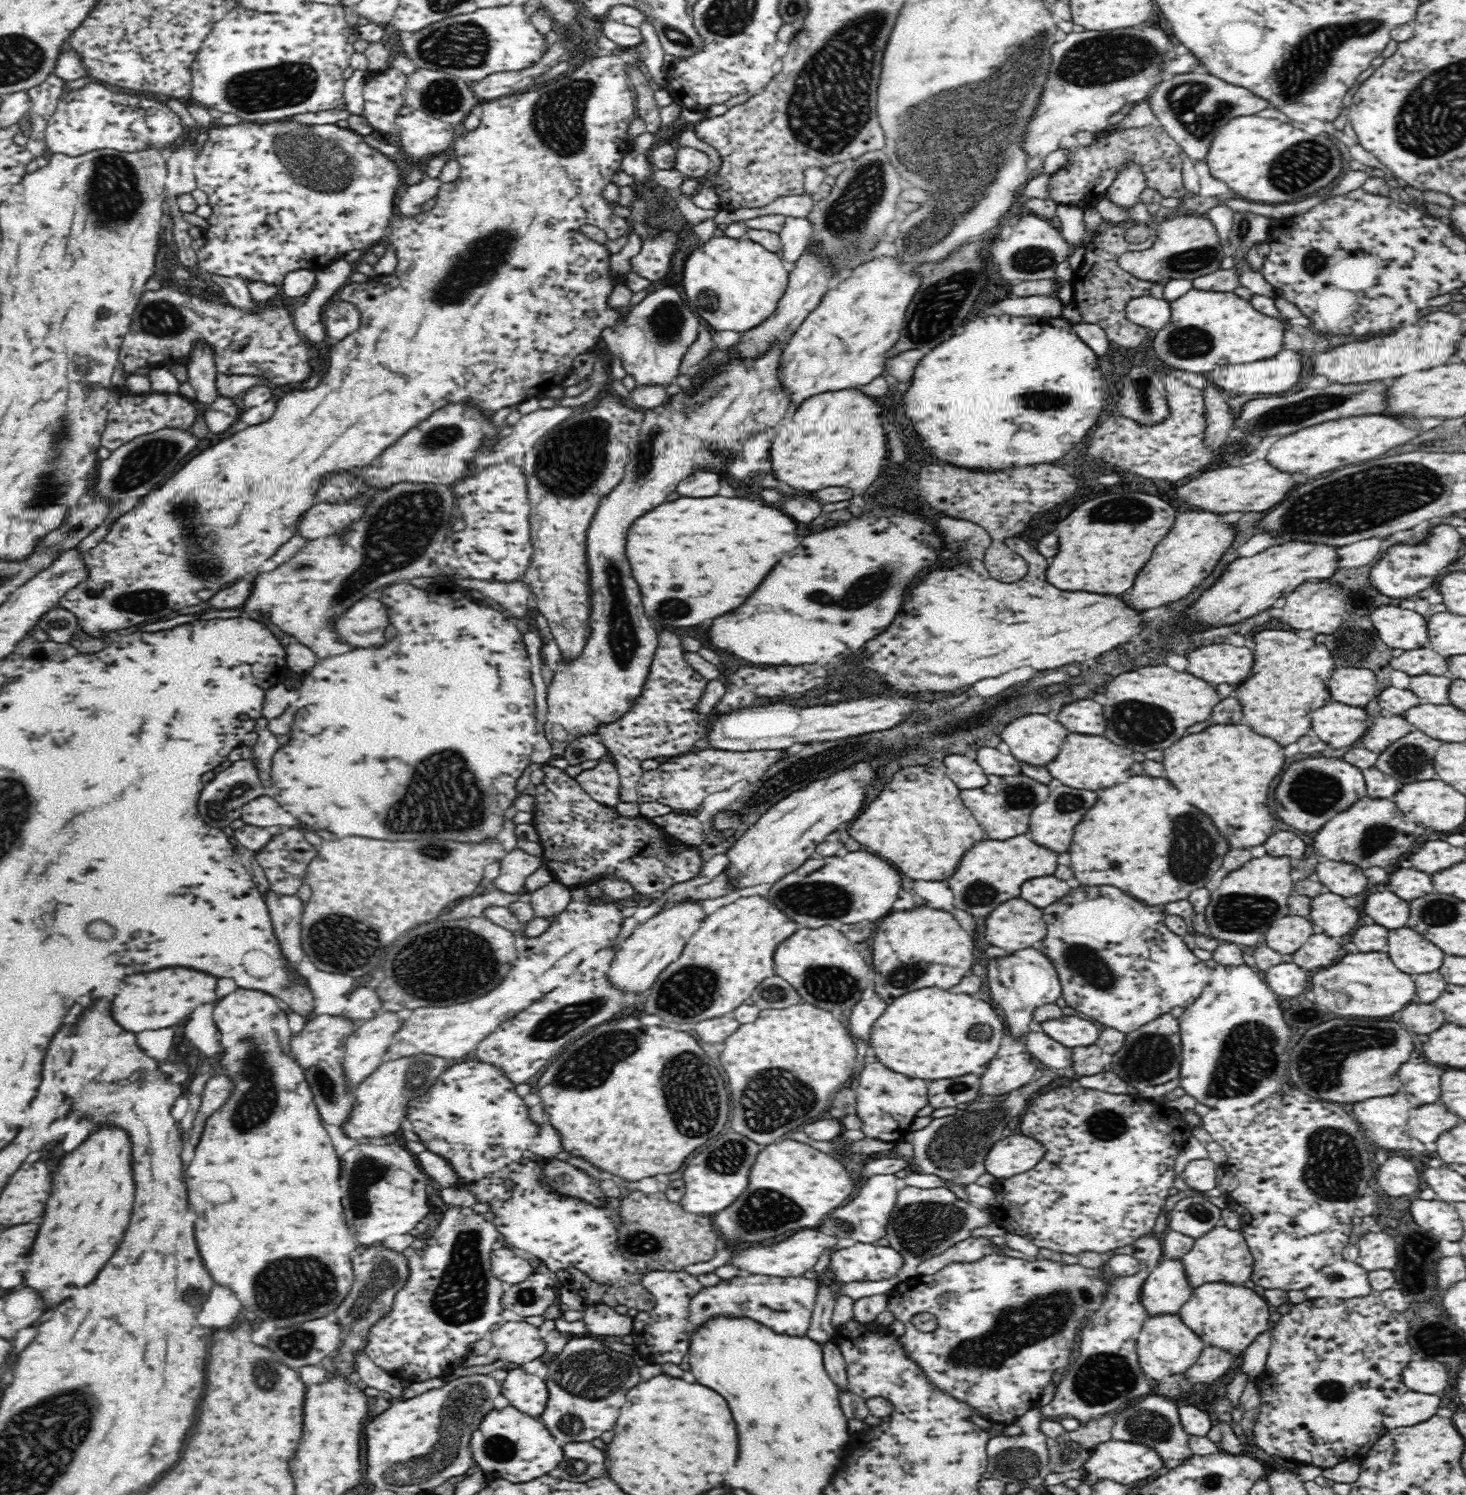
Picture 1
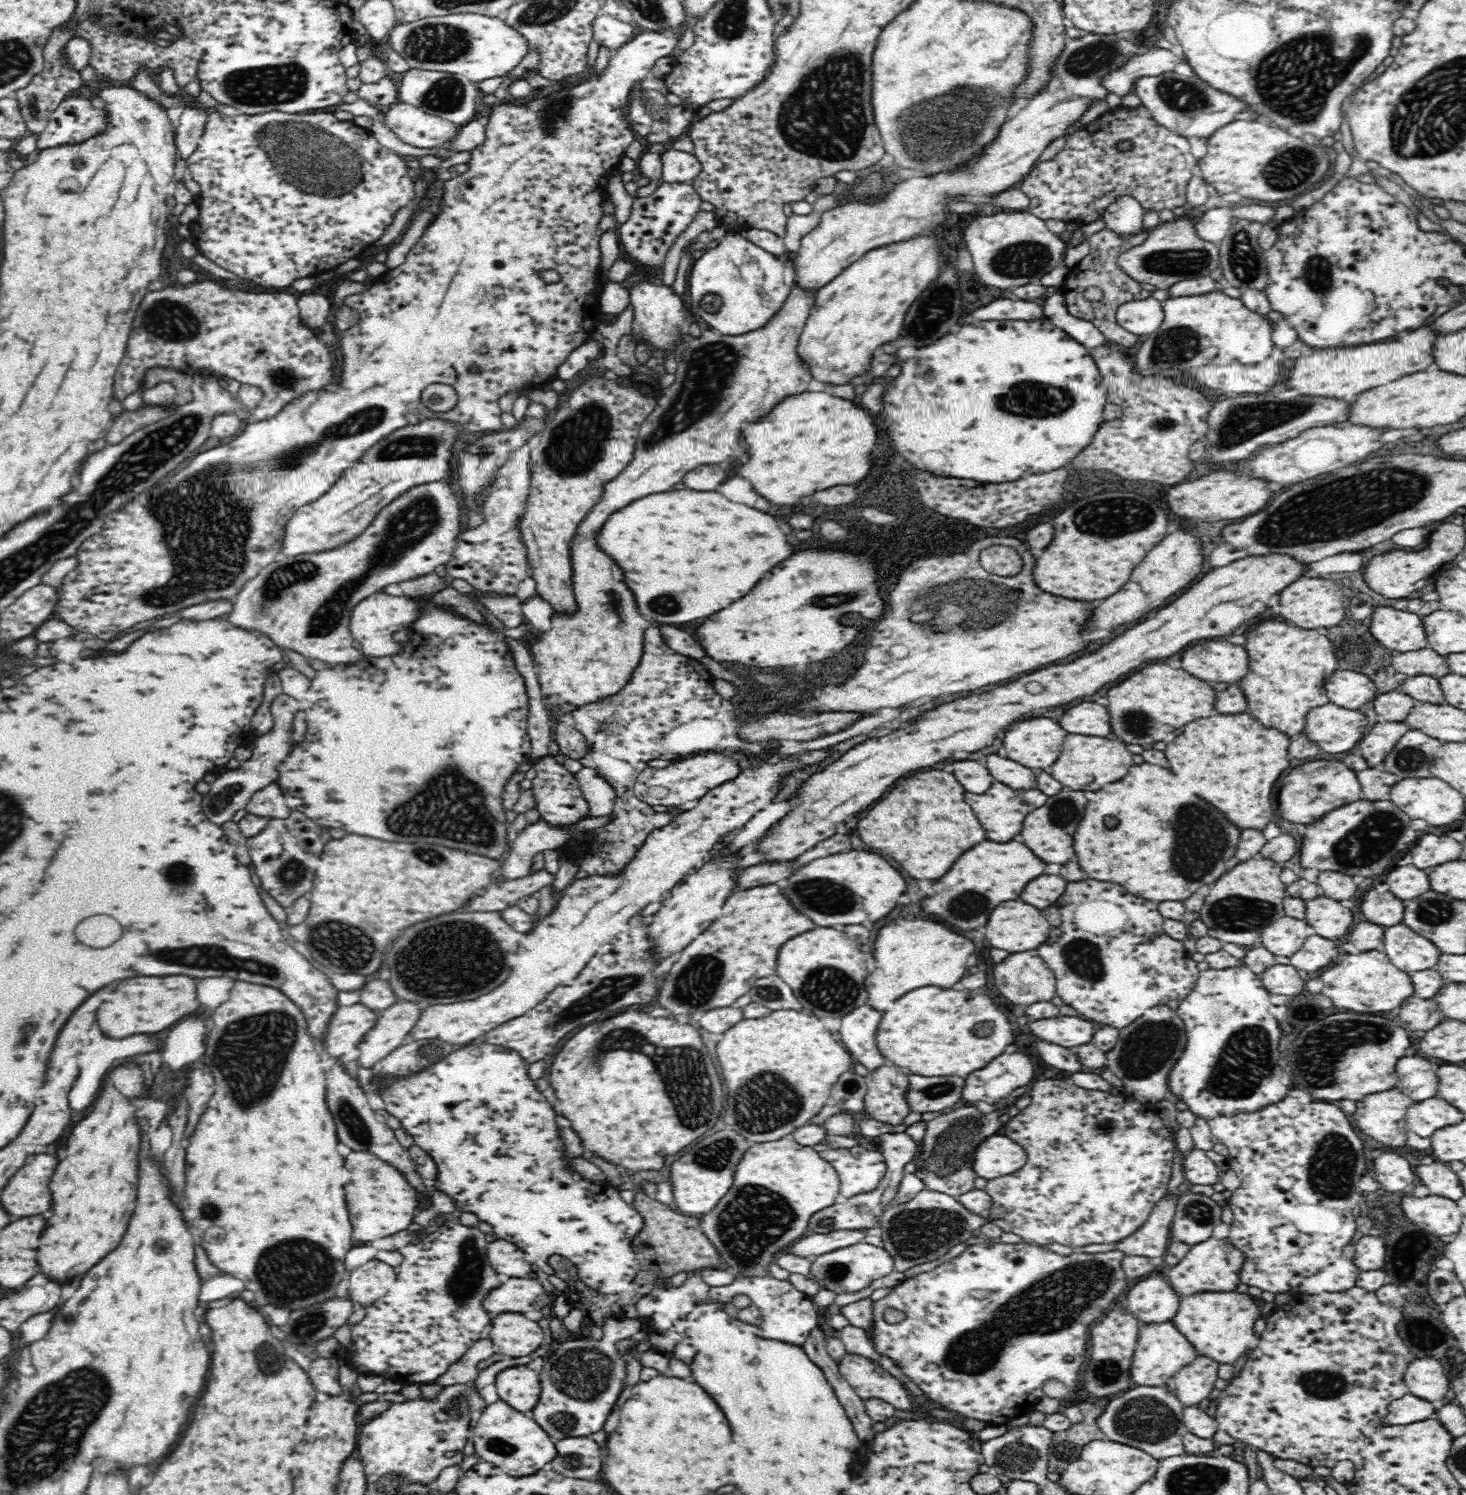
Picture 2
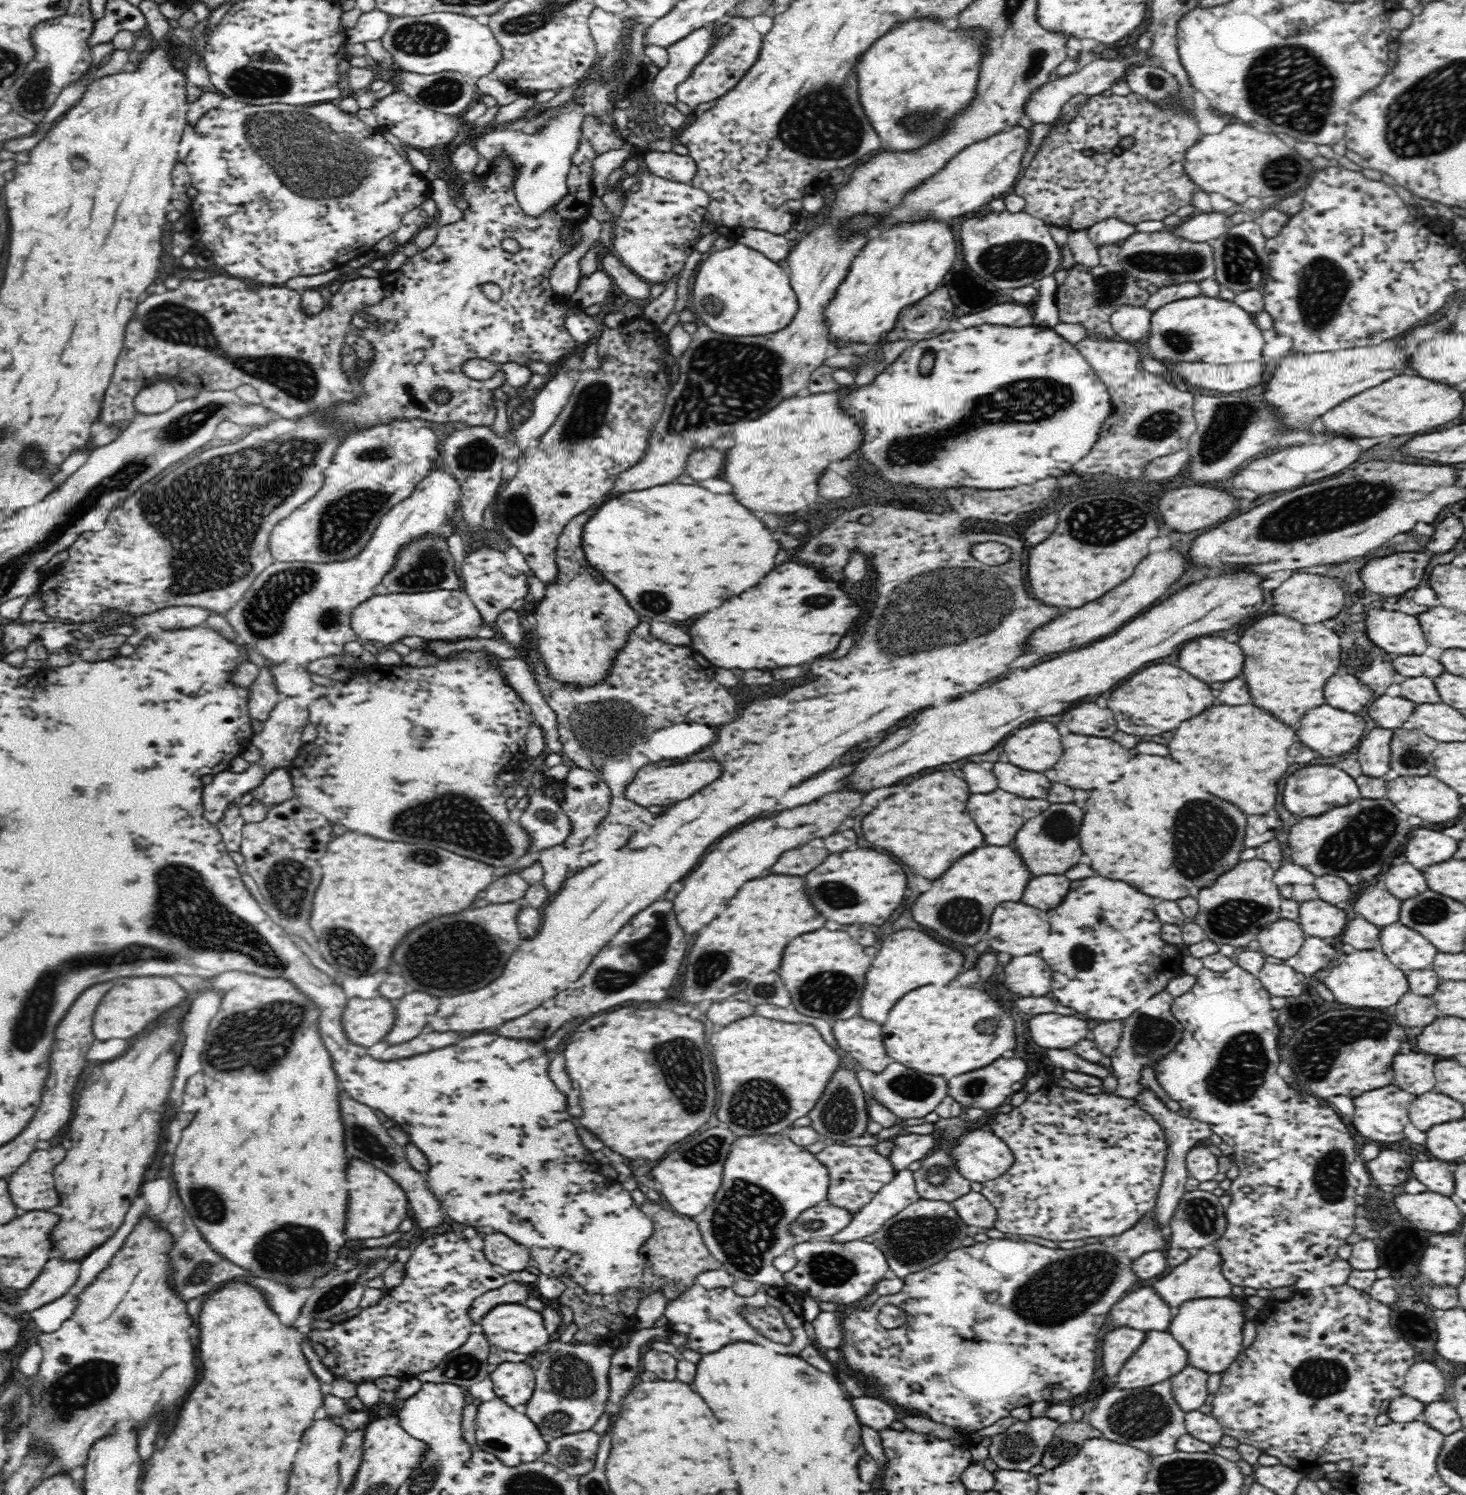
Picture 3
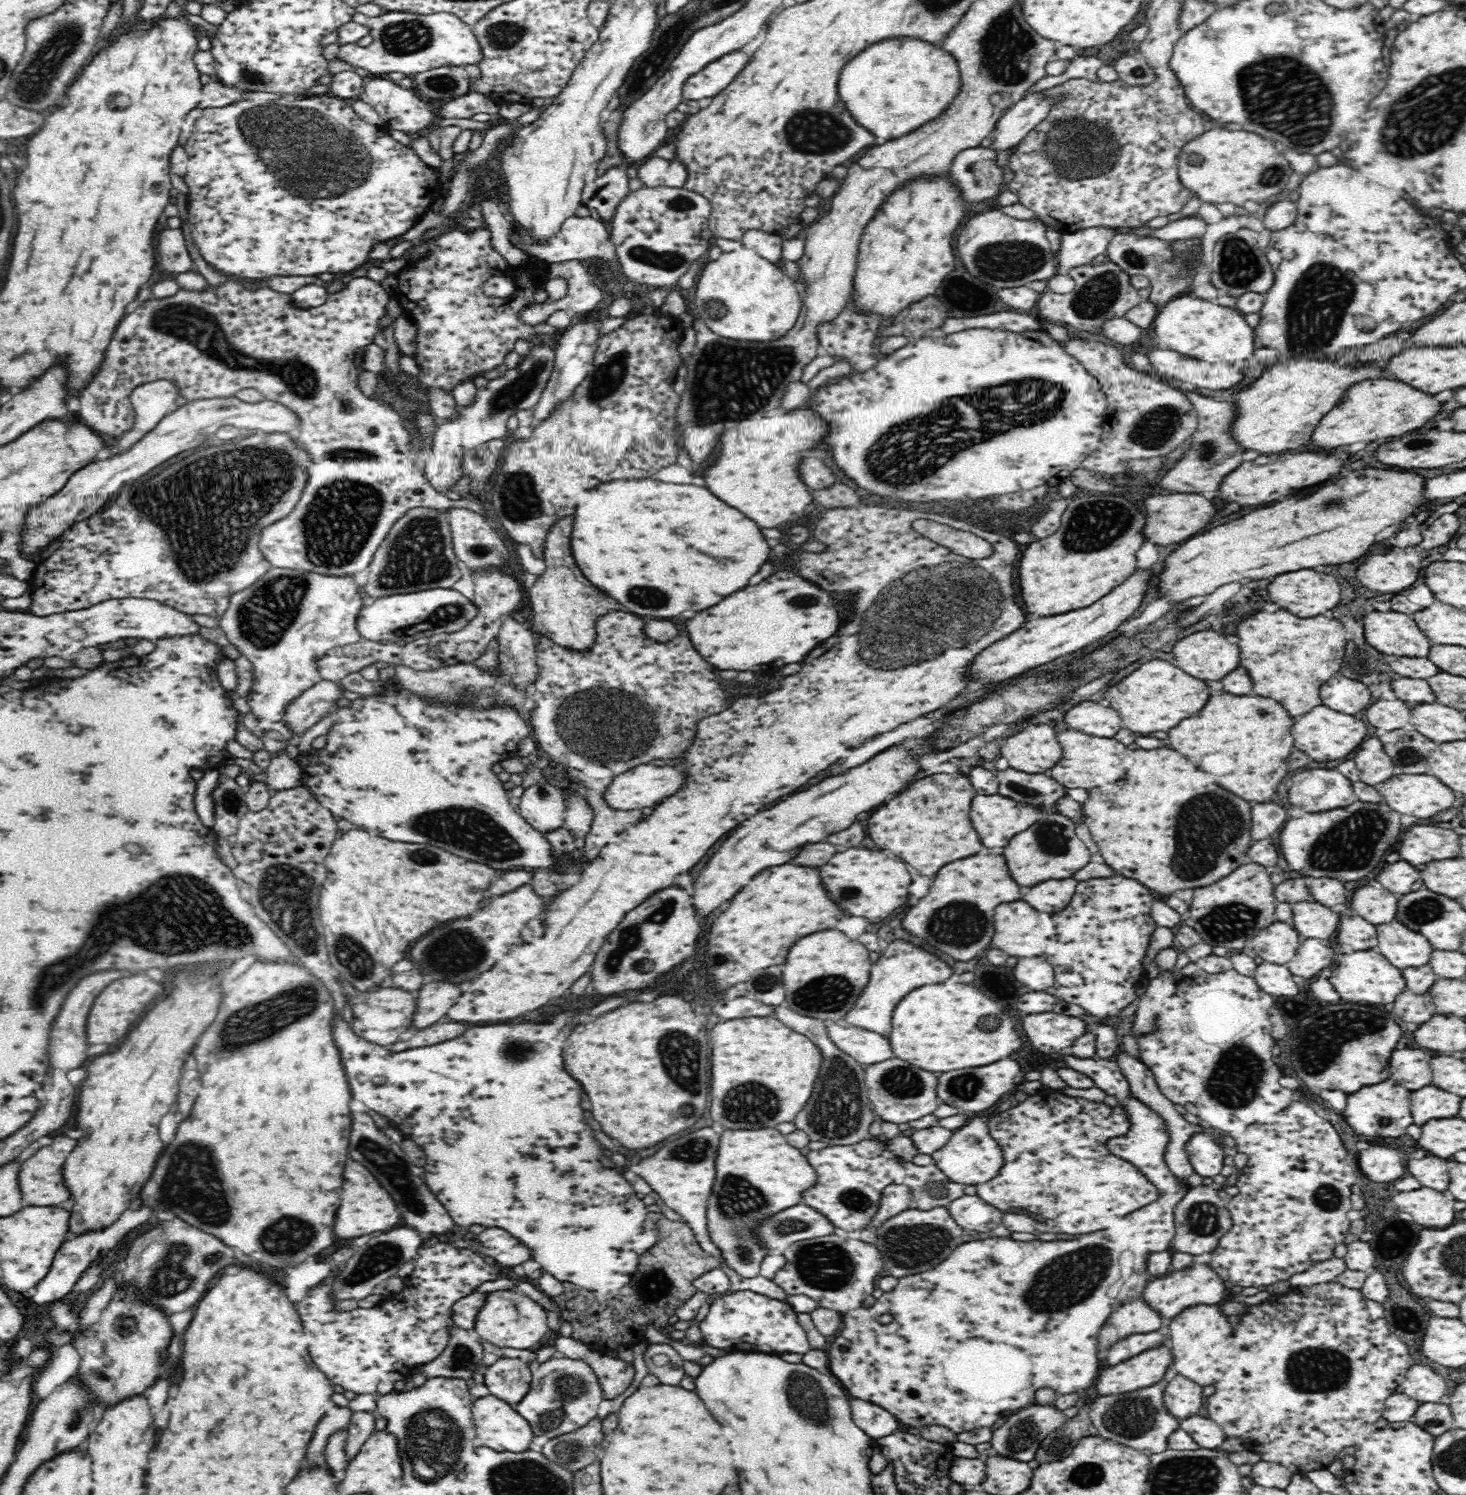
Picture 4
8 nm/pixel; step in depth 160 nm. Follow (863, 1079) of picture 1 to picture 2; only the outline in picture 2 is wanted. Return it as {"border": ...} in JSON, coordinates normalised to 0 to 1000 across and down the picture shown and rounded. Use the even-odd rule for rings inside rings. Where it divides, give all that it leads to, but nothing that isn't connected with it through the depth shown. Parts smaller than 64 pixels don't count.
{"border":[[[601,713],[590,720],[592,730],[589,734],[590,741],[596,748],[608,753],[614,753],[621,742],[618,738],[618,718],[611,714]]]}

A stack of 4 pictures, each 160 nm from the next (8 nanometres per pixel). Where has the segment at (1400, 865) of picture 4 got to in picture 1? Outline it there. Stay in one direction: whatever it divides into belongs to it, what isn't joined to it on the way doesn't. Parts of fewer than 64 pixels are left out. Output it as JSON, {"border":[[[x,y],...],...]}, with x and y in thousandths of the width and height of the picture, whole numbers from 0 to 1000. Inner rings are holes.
{"border":[[[955,581],[947,586],[947,595],[951,595],[958,602],[965,602],[978,597],[977,587],[966,581]]]}

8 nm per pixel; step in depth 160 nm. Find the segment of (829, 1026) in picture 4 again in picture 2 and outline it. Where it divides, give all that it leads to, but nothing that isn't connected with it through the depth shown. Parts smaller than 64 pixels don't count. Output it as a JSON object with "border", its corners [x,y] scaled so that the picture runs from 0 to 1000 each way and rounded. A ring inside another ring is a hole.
{"border":[[[593,673],[585,674],[574,680],[572,696],[582,707],[583,711],[589,713],[592,717],[604,712],[598,697],[598,691],[602,681],[602,677],[595,676]]]}

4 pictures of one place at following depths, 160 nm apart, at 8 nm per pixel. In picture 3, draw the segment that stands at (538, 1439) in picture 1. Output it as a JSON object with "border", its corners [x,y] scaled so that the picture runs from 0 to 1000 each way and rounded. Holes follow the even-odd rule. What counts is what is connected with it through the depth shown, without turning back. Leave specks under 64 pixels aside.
{"border":[[[341,934],[329,937],[325,940],[324,951],[325,969],[338,973],[347,981],[352,981],[355,978],[364,978],[370,974],[370,971],[372,971],[373,965],[370,962],[370,959],[367,957],[366,952],[362,950],[359,945],[352,944]]]}

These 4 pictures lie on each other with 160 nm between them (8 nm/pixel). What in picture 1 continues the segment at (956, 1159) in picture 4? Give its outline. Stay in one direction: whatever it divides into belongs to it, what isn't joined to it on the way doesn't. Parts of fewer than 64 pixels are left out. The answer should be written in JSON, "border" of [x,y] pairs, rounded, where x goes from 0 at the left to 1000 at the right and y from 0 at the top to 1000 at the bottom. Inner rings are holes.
{"border":[[[695,758],[690,759],[677,765],[673,772],[671,781],[680,789],[686,789],[705,781],[711,773],[711,765]]]}

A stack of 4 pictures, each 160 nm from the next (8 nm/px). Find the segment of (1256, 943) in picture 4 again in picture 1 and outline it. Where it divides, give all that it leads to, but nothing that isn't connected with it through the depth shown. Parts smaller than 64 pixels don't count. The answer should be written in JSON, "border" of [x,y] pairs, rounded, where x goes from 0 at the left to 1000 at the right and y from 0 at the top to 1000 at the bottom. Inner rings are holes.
{"border":[[[876,613],[863,623],[863,631],[875,639],[882,639],[896,625],[896,618],[892,613]]]}

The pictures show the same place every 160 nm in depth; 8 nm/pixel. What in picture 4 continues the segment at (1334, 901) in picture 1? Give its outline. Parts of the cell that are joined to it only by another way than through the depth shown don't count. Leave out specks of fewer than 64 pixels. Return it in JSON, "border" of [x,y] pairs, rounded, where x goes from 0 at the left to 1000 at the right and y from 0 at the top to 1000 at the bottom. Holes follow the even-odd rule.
{"border":[[[899,603],[881,604],[881,620],[888,628],[906,628],[913,621],[916,613]]]}

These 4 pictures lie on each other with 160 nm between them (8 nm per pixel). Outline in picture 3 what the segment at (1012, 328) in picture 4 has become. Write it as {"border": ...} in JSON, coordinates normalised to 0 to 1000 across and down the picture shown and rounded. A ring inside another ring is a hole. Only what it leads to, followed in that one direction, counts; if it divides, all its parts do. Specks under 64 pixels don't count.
{"border":[[[693,202],[690,203],[679,203],[671,209],[660,210],[656,213],[652,213],[652,217],[656,219],[663,219],[668,217],[685,217],[685,218],[703,218],[705,210],[702,205],[698,205]]]}

